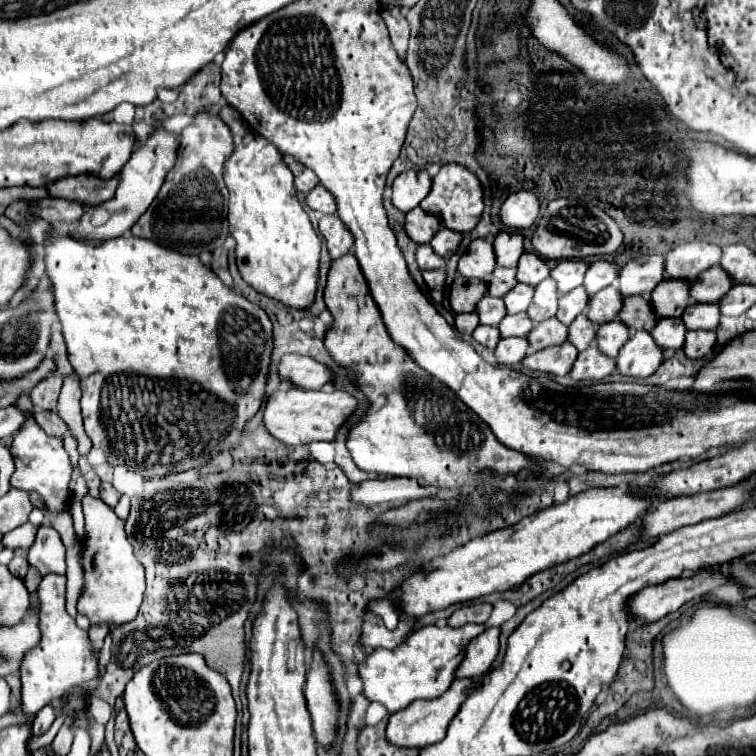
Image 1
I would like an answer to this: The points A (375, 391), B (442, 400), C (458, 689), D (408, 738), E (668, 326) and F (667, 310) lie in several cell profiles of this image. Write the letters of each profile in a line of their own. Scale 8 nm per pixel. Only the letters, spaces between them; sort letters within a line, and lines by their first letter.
A B
C D
E
F

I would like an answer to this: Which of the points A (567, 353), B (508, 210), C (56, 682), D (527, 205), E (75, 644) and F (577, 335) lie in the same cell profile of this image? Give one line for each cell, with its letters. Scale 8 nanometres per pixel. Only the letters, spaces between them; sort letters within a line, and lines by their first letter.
A
B D
C E
F

